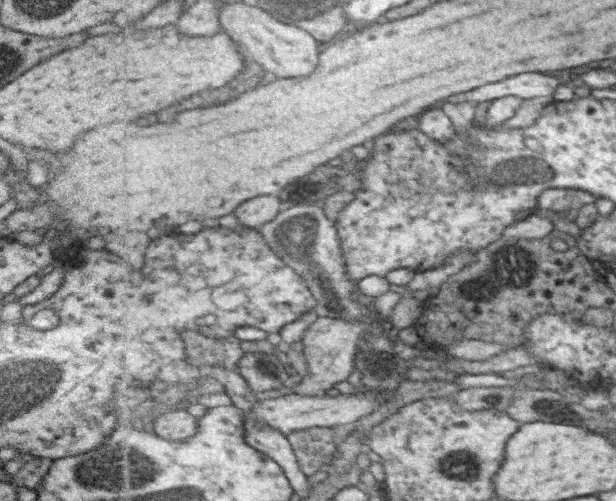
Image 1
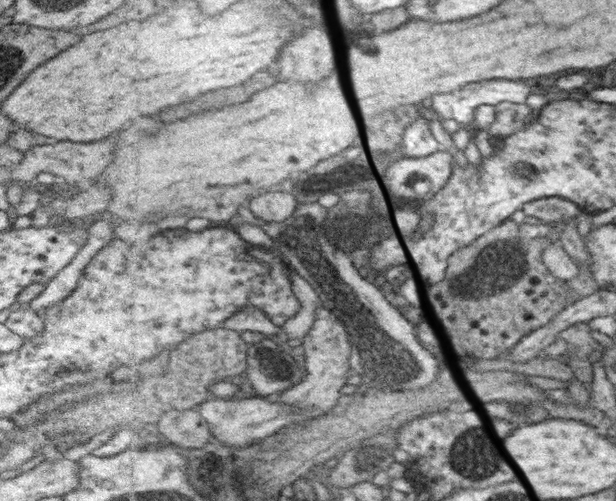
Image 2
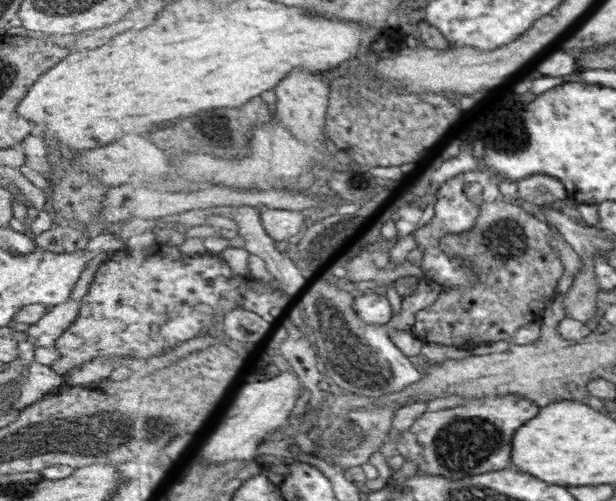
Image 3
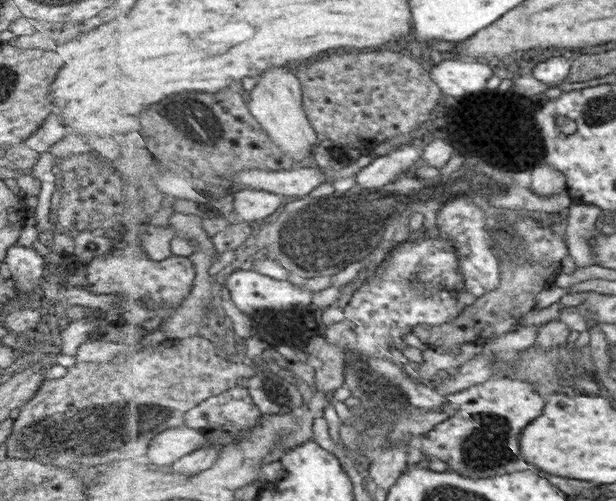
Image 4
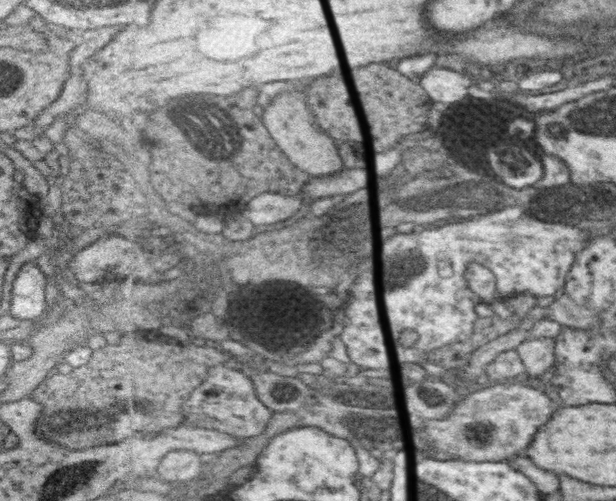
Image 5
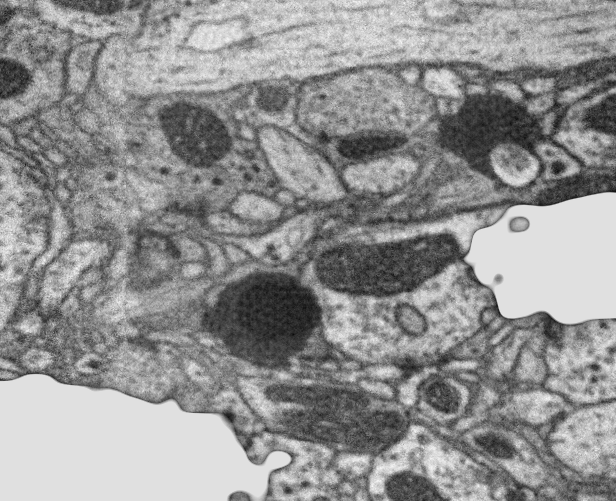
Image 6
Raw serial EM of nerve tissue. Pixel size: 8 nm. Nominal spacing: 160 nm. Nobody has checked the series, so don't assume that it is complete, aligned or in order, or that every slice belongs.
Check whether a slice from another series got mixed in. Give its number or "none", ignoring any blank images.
none

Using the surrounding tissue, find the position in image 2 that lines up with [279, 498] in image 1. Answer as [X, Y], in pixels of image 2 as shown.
[286, 495]

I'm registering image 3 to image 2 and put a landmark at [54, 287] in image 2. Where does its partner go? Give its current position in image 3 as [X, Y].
[59, 300]

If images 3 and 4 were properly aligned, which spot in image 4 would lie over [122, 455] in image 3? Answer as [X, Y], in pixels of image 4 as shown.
[117, 452]

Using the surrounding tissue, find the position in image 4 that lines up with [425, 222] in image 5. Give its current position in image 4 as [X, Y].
[429, 213]

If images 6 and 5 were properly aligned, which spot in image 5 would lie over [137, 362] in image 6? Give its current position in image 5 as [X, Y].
[142, 361]

